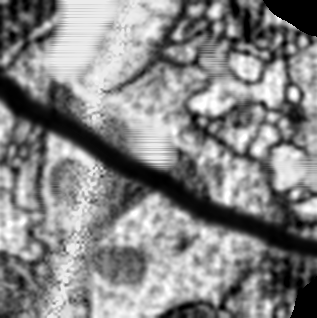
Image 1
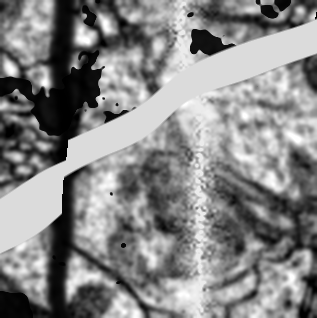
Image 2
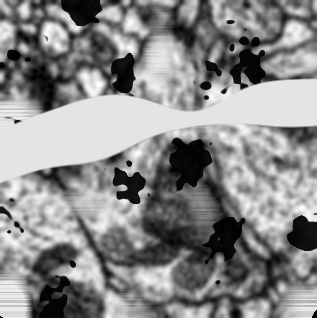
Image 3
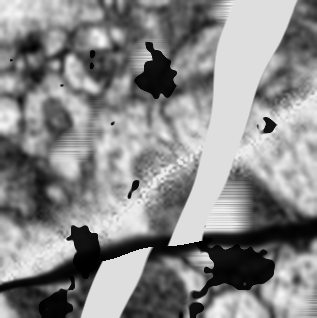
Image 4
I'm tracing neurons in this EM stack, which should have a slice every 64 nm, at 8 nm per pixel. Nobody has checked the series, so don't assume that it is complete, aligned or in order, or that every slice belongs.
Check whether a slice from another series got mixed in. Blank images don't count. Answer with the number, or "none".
none

